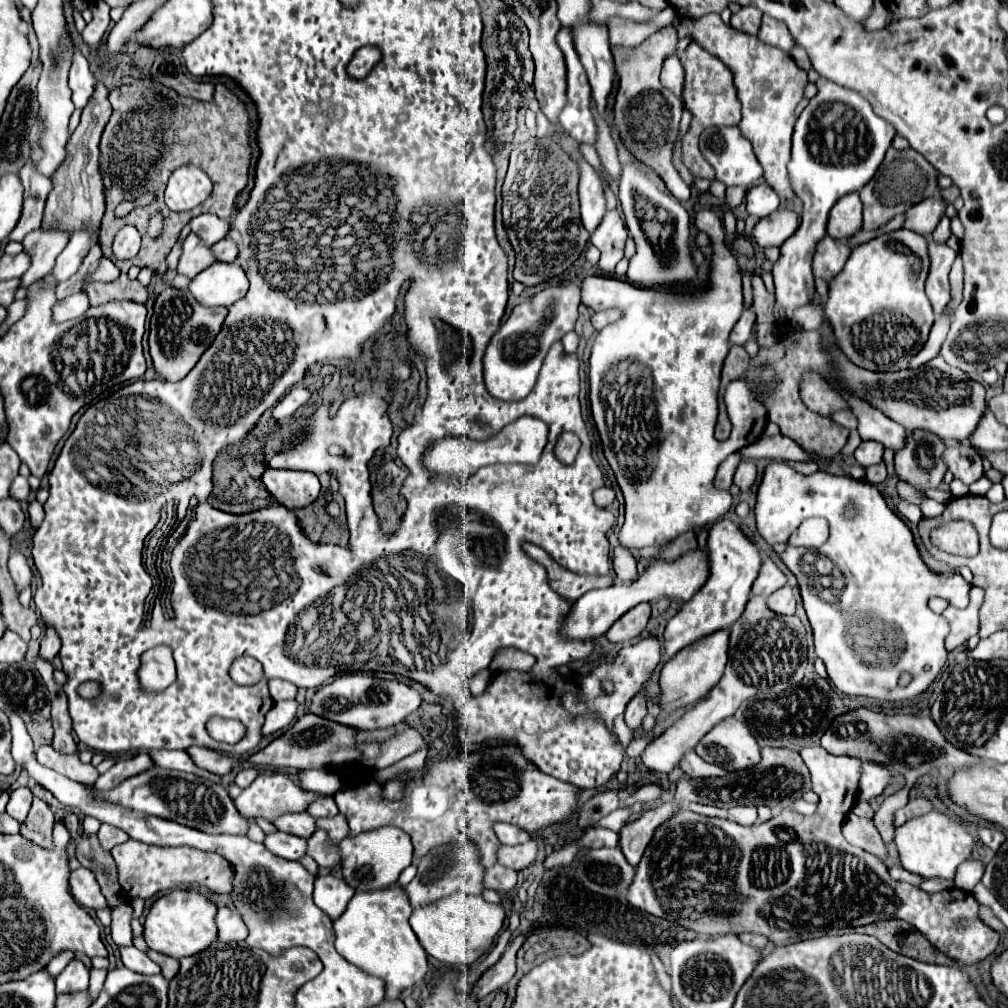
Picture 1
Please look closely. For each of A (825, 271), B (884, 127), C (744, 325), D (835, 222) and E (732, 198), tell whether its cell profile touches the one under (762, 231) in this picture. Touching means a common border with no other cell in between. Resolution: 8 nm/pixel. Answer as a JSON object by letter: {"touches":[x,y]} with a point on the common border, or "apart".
{"A":"apart","B":{"touches":[793,231]},"C":"apart","D":"apart","E":"apart"}

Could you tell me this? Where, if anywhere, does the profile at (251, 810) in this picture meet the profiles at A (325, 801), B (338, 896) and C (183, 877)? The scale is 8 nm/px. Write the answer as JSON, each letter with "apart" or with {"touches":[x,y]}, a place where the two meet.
{"A":{"touches":[311,801]},"B":"apart","C":"apart"}

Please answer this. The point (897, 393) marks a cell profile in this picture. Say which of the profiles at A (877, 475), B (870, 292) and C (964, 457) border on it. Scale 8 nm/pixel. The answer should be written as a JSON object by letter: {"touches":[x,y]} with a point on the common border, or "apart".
{"A":"apart","B":{"touches":[868,368]},"C":{"touches":[958,441]}}

